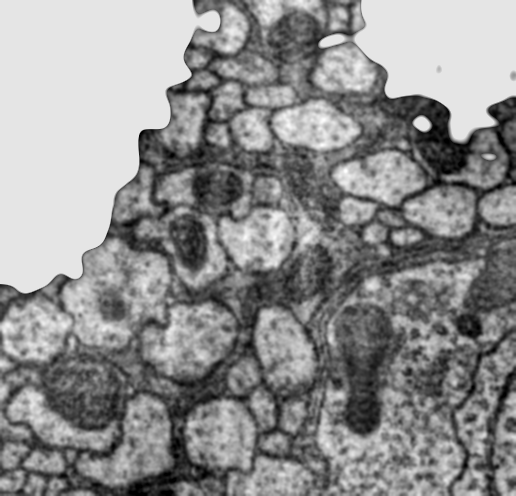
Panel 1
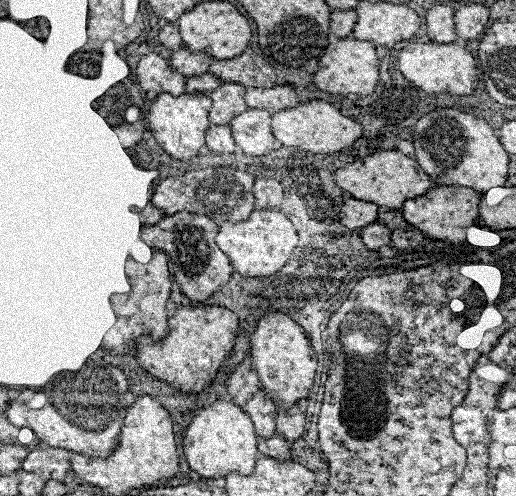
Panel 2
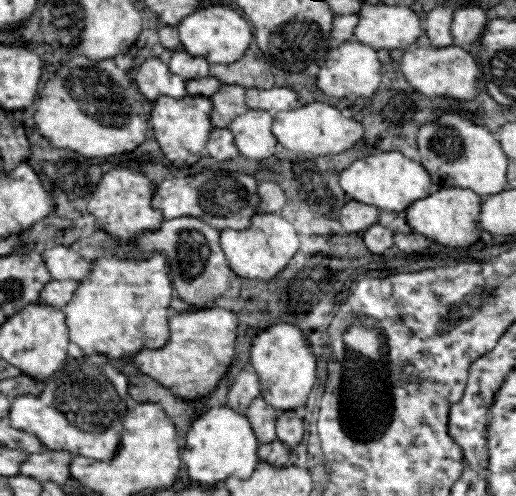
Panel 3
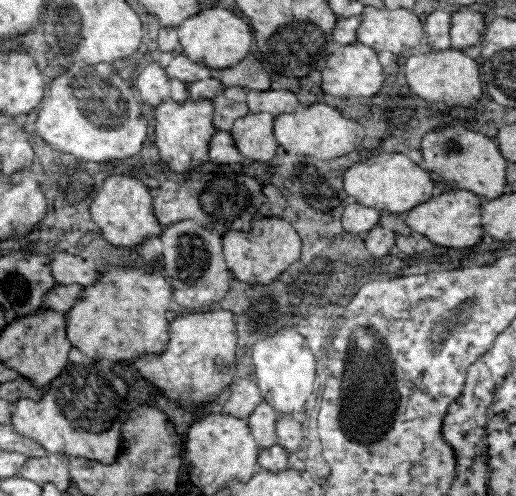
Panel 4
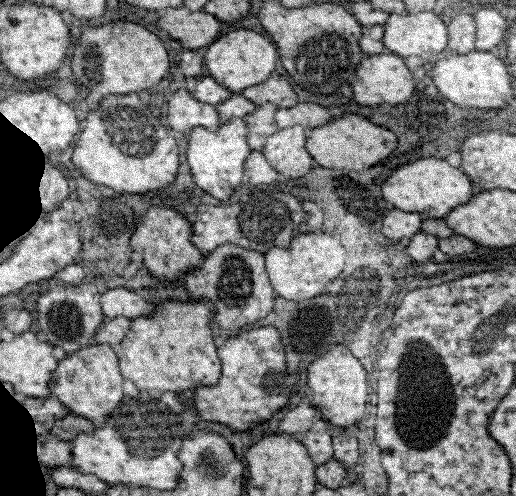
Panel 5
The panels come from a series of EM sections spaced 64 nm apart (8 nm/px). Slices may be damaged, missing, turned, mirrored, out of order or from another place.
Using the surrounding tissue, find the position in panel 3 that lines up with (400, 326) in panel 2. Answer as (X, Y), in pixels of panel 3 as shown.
(400, 326)

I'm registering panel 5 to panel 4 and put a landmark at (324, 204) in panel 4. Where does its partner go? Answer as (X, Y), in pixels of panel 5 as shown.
(362, 212)

